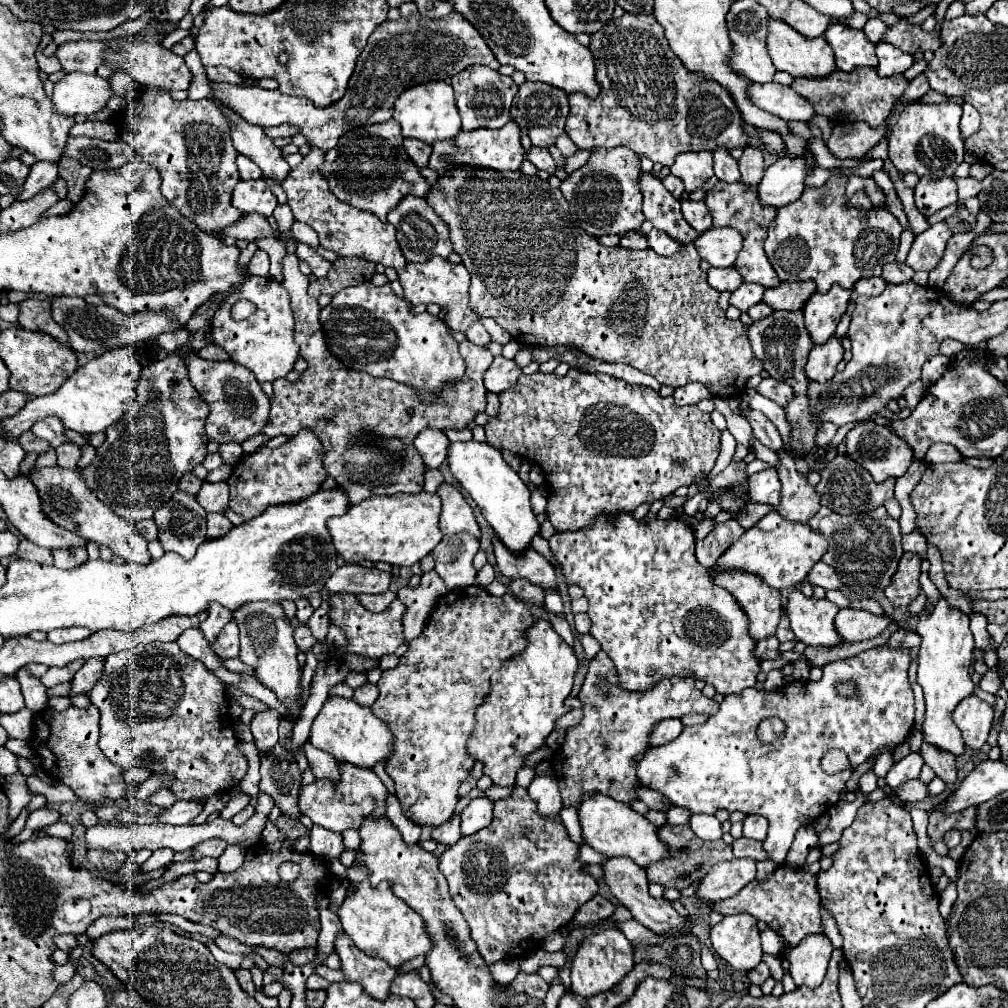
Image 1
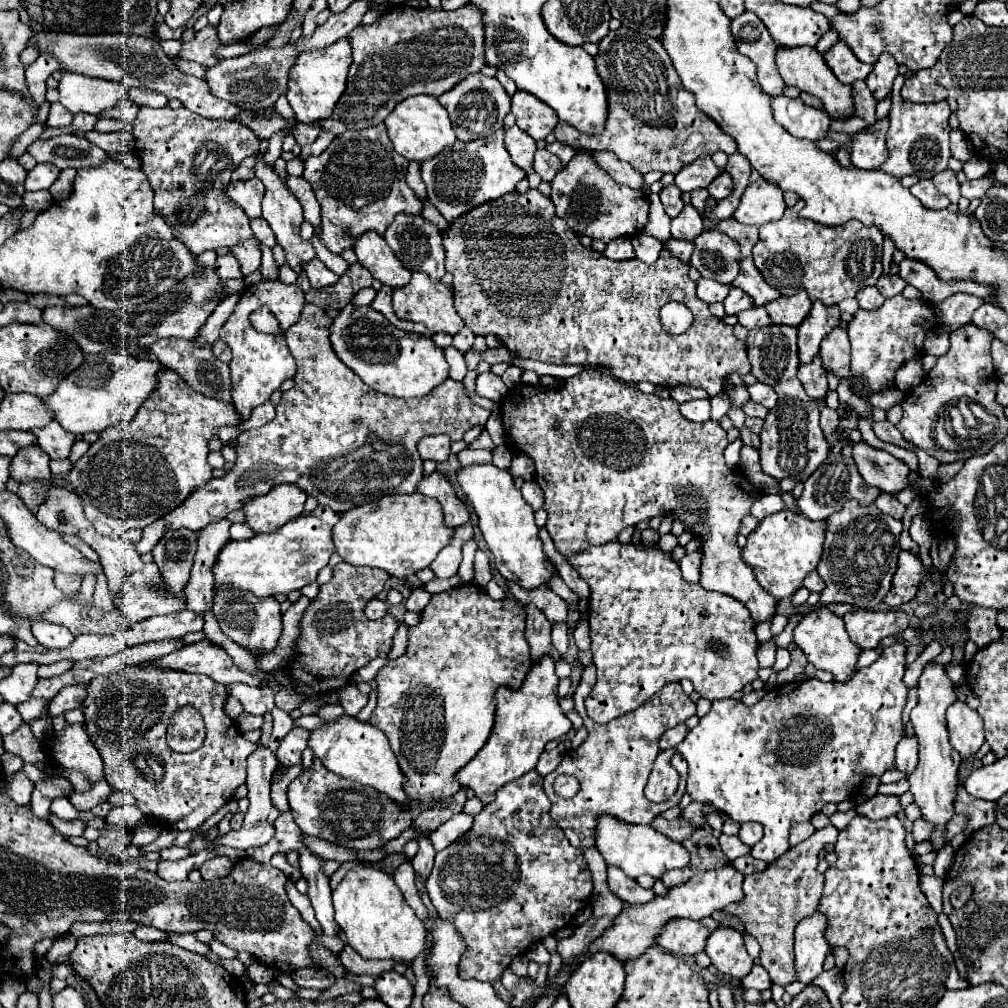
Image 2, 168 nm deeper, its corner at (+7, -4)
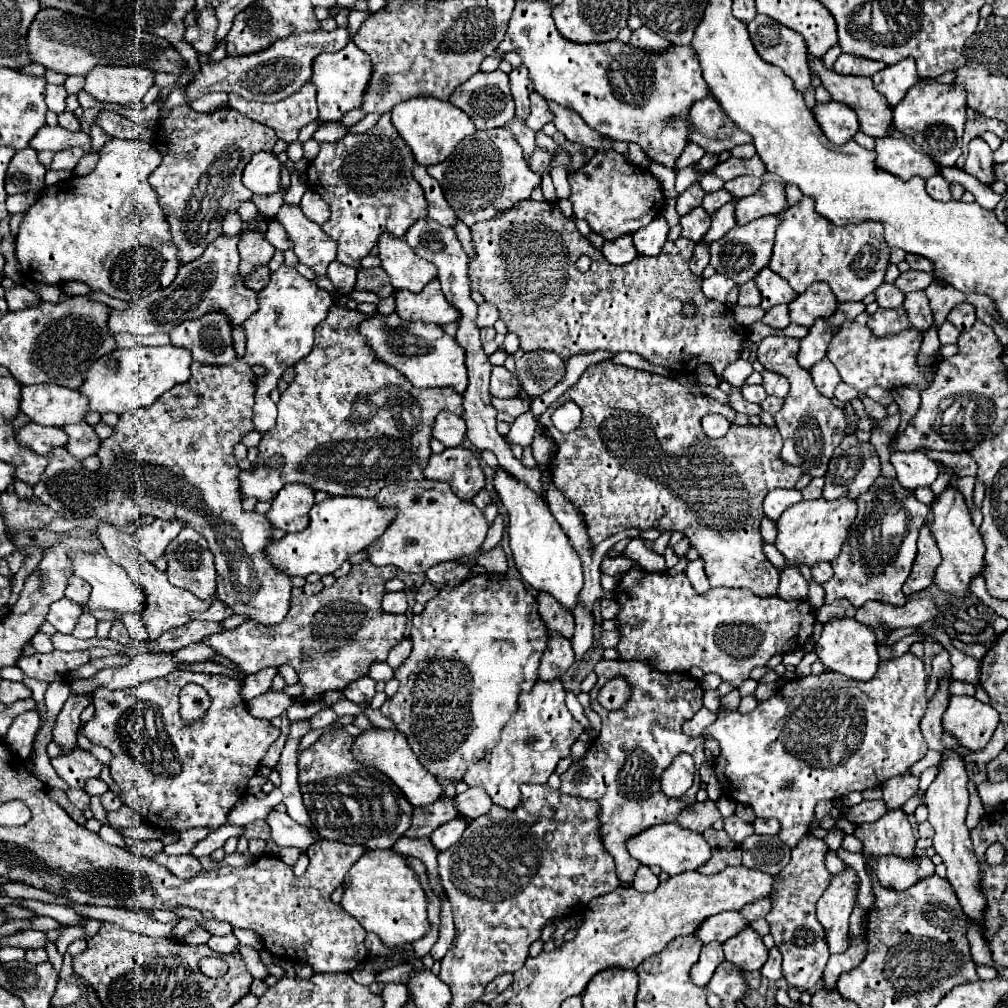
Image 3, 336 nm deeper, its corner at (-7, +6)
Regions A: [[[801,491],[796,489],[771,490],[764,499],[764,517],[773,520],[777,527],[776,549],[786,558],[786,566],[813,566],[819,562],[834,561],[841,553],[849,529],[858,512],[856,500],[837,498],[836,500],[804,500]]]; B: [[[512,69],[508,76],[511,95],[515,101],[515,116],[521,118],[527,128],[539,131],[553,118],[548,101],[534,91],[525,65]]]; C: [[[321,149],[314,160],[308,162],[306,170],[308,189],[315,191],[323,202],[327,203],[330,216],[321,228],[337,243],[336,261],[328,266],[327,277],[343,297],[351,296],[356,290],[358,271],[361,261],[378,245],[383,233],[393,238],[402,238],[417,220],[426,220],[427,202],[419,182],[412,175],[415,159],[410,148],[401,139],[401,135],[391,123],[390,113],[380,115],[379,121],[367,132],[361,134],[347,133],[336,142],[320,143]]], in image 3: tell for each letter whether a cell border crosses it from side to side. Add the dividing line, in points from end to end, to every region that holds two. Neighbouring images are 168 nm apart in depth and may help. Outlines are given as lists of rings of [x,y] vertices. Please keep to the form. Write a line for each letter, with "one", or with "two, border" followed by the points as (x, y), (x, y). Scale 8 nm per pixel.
A: two, border (803, 499), (793, 503), (775, 522)
B: two, border (534, 91), (529, 96), (529, 112), (524, 121)
C: two, border (335, 261), (353, 267), (357, 271)

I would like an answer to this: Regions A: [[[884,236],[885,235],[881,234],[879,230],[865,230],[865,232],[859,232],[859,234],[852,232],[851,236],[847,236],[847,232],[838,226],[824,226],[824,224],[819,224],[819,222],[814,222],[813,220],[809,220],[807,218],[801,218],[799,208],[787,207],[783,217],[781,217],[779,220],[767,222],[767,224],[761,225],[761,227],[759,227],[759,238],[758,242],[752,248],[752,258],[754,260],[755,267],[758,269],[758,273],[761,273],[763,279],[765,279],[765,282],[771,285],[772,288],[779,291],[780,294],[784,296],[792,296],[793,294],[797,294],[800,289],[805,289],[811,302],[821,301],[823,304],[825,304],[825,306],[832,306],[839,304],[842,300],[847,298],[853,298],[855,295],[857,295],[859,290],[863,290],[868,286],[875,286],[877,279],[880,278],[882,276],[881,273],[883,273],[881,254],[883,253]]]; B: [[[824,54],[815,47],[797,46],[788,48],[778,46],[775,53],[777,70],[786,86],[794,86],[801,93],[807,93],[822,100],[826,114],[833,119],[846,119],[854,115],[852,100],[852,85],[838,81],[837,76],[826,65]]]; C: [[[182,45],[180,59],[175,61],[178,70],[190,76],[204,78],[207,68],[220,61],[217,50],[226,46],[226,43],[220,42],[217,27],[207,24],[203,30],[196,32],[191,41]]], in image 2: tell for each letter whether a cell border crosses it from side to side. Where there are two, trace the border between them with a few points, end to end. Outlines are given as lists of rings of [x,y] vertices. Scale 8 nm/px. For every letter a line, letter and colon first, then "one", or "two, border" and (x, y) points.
A: one
B: one
C: two, border (180, 59), (196, 61), (207, 67)

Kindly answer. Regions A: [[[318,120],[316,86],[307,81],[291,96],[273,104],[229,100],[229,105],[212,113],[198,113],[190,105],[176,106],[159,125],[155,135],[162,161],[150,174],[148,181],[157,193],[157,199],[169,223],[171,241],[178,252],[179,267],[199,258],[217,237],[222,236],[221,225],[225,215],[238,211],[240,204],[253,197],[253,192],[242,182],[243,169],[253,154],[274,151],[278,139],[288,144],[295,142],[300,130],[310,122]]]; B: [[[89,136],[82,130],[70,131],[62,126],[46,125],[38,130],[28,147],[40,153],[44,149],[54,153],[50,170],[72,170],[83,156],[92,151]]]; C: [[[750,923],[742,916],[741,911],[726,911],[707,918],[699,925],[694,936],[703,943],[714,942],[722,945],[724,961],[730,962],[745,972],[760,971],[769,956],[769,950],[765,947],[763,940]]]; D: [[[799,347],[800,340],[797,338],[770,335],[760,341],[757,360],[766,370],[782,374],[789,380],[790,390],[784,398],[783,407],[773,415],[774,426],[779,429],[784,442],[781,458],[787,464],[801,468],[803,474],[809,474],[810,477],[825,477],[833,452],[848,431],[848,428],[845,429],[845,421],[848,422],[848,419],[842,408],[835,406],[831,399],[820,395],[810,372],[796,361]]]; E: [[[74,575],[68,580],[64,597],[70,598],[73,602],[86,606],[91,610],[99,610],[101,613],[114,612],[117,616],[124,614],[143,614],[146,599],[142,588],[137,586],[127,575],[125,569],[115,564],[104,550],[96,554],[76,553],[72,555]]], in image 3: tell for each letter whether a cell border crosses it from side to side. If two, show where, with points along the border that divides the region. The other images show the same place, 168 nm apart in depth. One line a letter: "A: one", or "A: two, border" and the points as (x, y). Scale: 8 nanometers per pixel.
A: two, border (228, 106), (233, 107), (255, 121), (268, 125), (278, 138)
B: two, border (87, 152), (82, 147), (71, 146), (54, 153)
C: two, border (749, 927), (745, 927), (727, 939), (722, 945)
D: one
E: two, border (74, 575), (84, 579), (91, 588), (86, 604)

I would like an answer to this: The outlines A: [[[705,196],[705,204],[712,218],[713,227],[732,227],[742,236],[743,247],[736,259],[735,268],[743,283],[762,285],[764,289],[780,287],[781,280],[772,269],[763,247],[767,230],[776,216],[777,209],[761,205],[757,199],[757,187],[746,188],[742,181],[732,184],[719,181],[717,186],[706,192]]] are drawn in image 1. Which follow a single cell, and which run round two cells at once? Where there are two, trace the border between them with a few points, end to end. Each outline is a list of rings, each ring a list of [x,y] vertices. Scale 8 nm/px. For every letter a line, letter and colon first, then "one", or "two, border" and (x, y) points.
A: one

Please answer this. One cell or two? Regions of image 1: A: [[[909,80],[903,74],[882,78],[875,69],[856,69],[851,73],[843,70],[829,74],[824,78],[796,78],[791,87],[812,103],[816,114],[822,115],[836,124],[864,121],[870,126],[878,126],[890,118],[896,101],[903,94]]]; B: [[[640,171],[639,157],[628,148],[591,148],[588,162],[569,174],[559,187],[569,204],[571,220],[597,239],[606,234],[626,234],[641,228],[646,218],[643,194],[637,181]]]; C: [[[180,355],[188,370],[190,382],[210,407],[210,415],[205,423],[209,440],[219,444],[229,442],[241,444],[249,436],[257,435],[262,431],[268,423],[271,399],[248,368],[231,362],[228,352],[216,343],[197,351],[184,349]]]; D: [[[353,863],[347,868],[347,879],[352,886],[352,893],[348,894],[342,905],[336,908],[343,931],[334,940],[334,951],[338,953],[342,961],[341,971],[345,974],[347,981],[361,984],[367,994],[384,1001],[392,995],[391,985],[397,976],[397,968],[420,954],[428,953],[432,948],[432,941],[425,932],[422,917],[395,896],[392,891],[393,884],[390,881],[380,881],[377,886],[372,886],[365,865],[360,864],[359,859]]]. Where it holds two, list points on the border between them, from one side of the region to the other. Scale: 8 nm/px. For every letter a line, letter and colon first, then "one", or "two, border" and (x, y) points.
A: one
B: one
C: two, border (196, 352), (207, 359), (229, 360)
D: two, border (343, 930), (353, 943), (367, 955), (380, 957), (396, 969)

